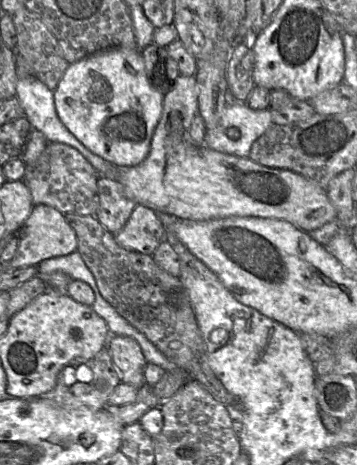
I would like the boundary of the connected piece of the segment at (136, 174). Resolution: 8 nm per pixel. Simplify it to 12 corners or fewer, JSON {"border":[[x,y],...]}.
{"border":[[194,76],[164,94],[151,149],[116,180],[175,218],[336,220],[289,170],[195,145]]}

